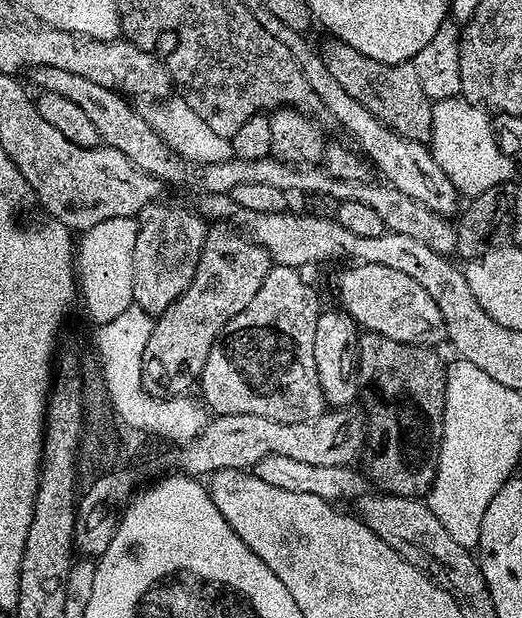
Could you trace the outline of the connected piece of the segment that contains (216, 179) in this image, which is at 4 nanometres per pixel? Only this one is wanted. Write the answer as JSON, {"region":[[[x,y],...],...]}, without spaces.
{"region":[[[37,67],[30,72],[31,79],[36,83],[39,91],[49,93],[61,93],[68,101],[74,101],[82,111],[93,121],[100,140],[106,146],[117,149],[133,161],[137,169],[149,173],[153,177],[162,179],[164,184],[188,183],[196,187],[199,193],[206,195],[230,194],[235,185],[246,182],[260,182],[265,185],[273,185],[280,191],[295,189],[304,194],[313,192],[325,193],[343,202],[345,200],[362,201],[365,205],[372,206],[380,214],[383,226],[388,231],[402,233],[407,237],[414,237],[429,245],[439,255],[450,256],[454,254],[456,247],[456,233],[454,224],[442,215],[437,215],[426,209],[411,197],[406,197],[396,187],[388,187],[385,183],[377,185],[376,182],[363,183],[357,181],[337,181],[329,177],[322,166],[307,164],[294,166],[285,163],[270,155],[257,159],[231,158],[225,162],[188,163],[183,156],[177,154],[167,142],[159,136],[149,125],[146,116],[134,111],[128,100],[113,89],[105,89],[105,85],[97,85],[97,81],[89,81],[87,77],[77,77],[65,69],[53,69],[52,67]]]}

